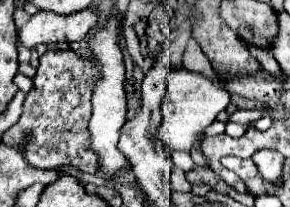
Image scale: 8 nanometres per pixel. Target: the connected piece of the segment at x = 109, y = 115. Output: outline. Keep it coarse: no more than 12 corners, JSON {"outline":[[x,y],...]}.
{"outline":[[119,18],[89,38],[101,68],[95,84],[91,144],[107,178],[129,160],[119,152],[125,124],[125,68]]}

